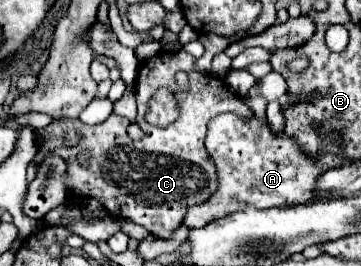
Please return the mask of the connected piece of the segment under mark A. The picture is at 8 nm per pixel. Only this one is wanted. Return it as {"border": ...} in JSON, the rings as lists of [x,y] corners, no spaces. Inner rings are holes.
{"border":[[[218,114],[208,124],[206,134],[206,150],[216,162],[218,170],[218,190],[216,194],[202,206],[192,208],[184,226],[202,228],[212,220],[218,220],[226,214],[242,210],[246,206],[256,208],[274,208],[286,206],[292,202],[302,202],[310,196],[310,190],[320,174],[330,168],[342,166],[340,156],[322,156],[320,160],[312,160],[300,152],[300,148],[286,136],[274,136],[268,126],[260,126],[256,118],[244,122],[236,114]]]}

